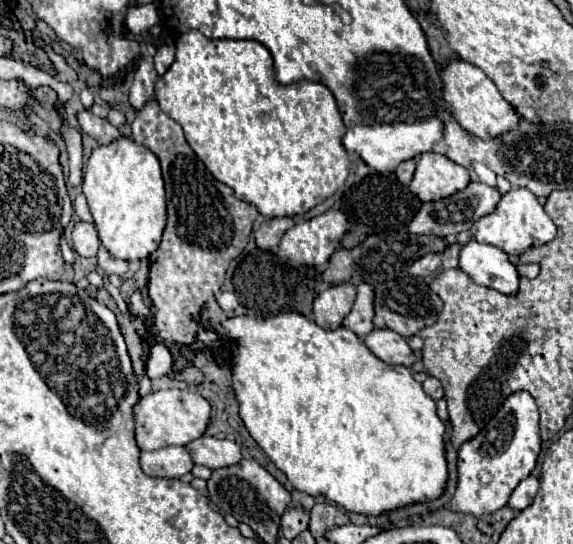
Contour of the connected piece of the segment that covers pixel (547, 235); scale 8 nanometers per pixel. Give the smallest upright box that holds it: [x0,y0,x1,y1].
[475,188,557,256]

